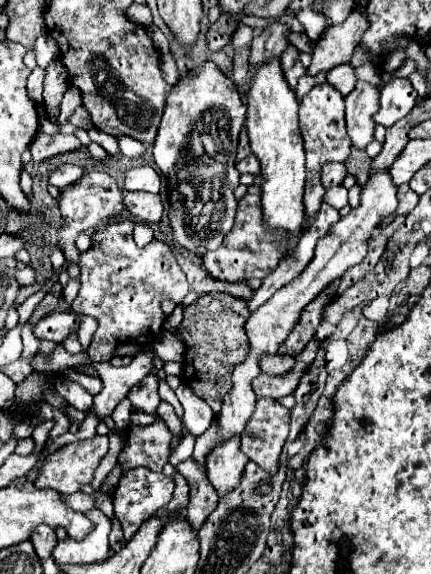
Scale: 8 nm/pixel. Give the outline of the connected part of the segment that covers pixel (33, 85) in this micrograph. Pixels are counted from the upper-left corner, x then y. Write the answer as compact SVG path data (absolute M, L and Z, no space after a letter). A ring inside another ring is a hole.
M39 67L33 69L33 73L29 75L29 81L27 81L27 89L29 89L29 97L41 105L41 91L43 91L43 77L45 77L45 71L41 71Z

